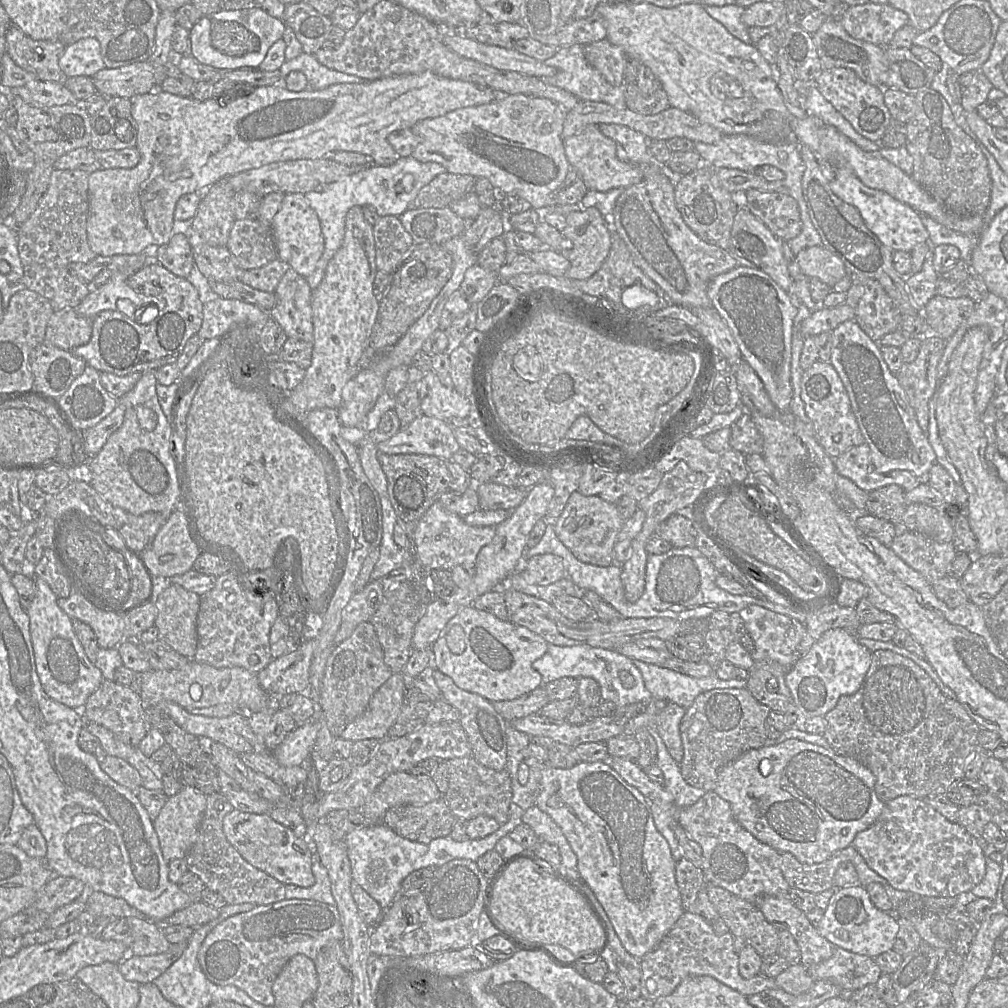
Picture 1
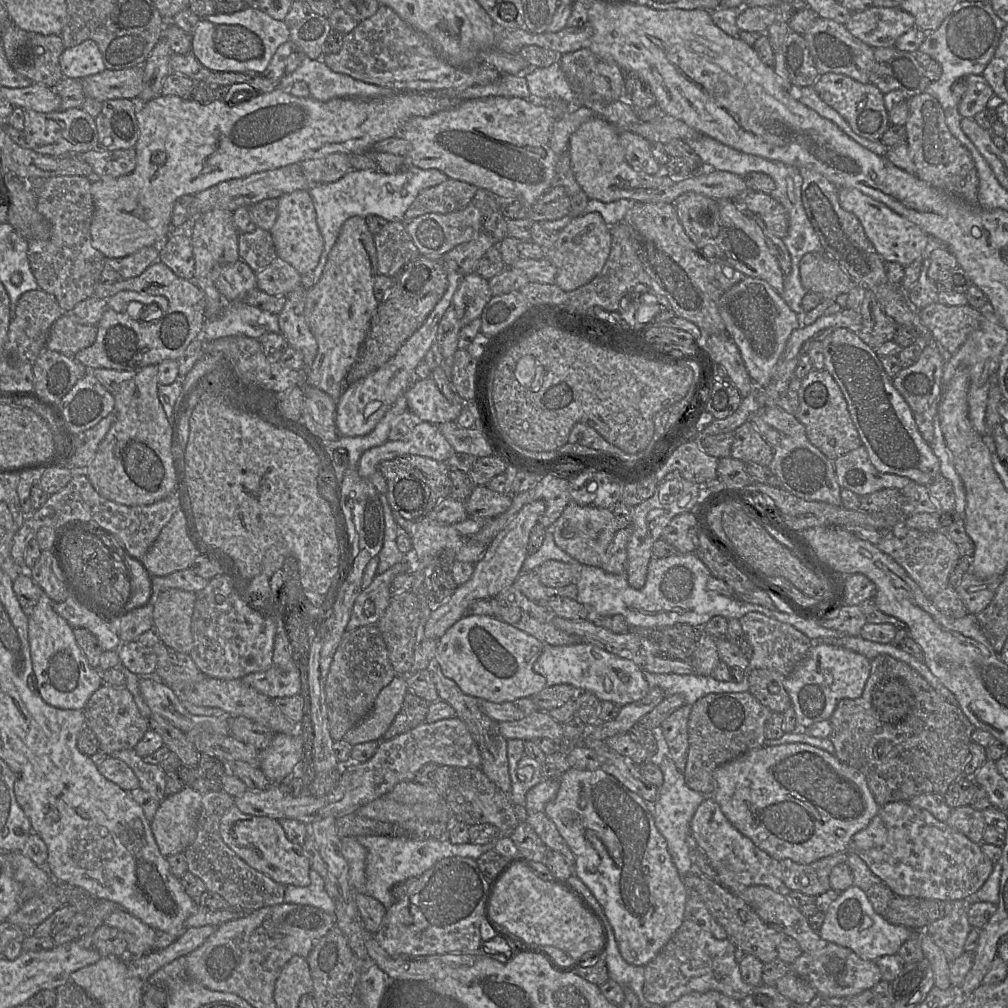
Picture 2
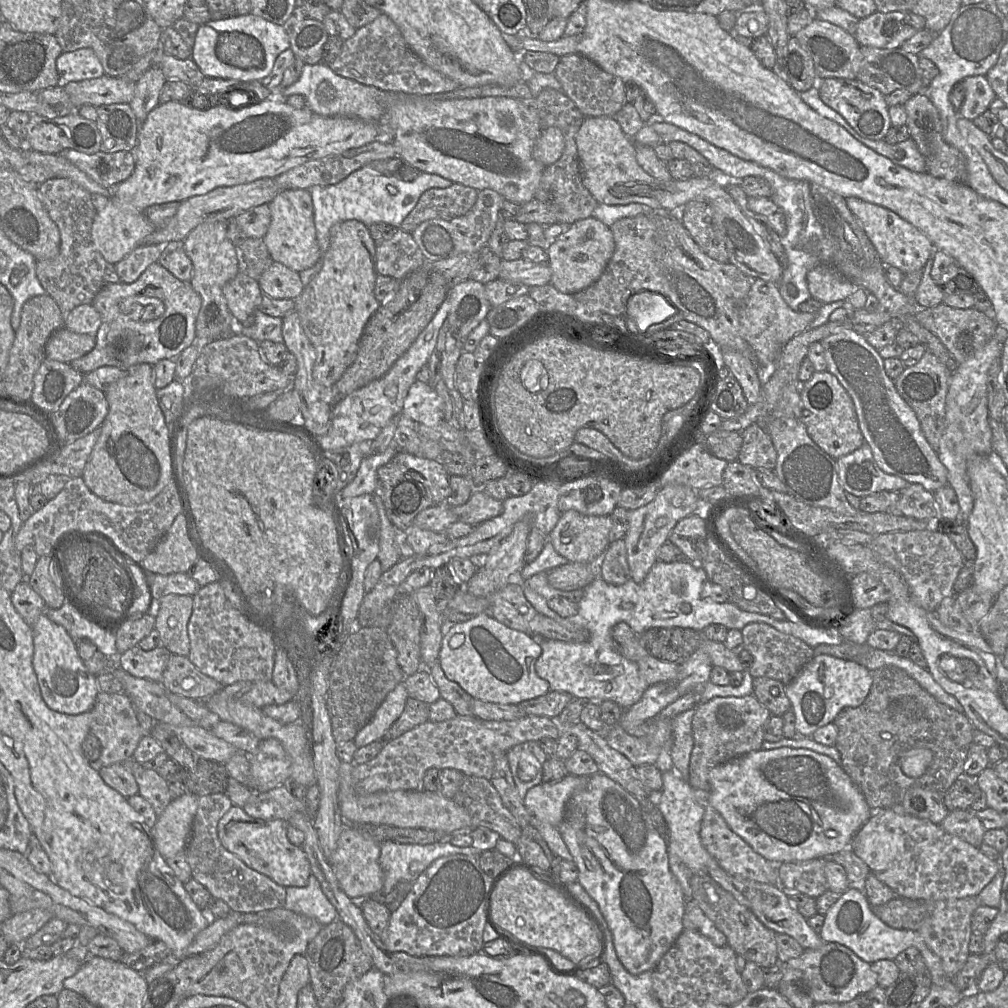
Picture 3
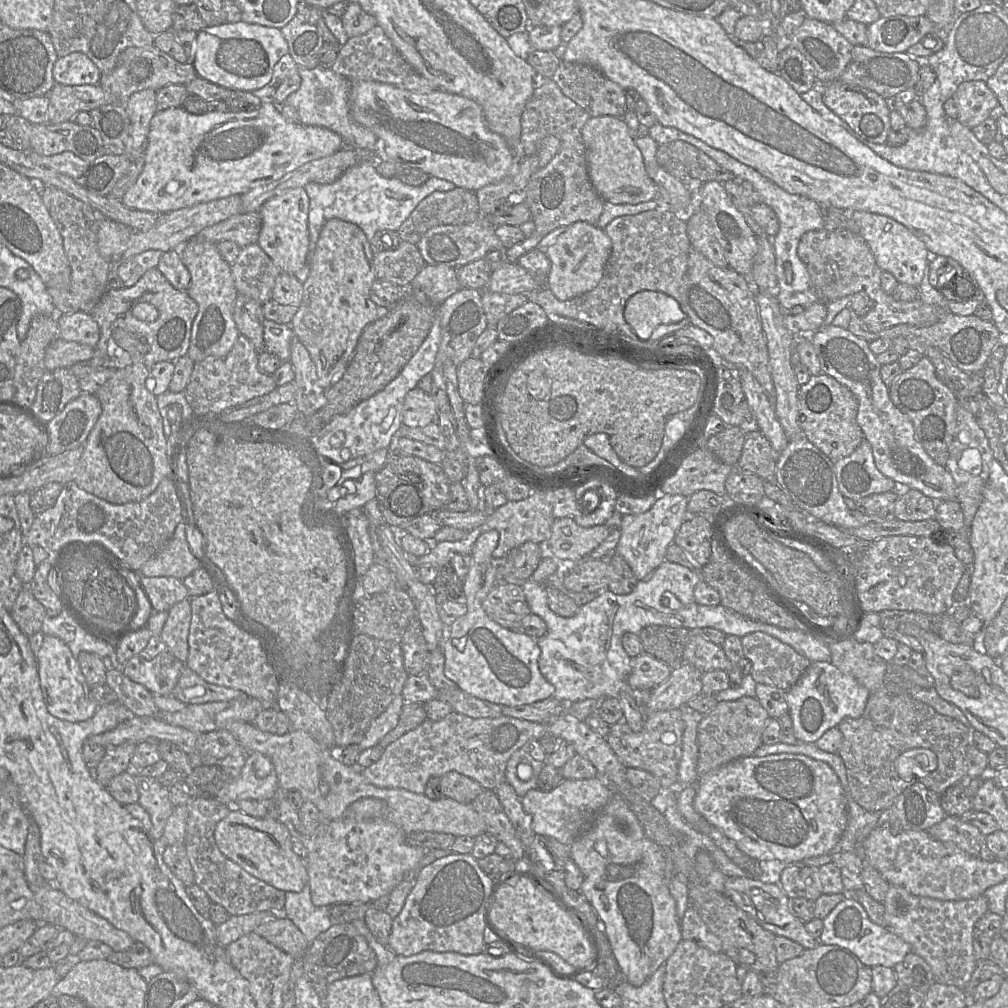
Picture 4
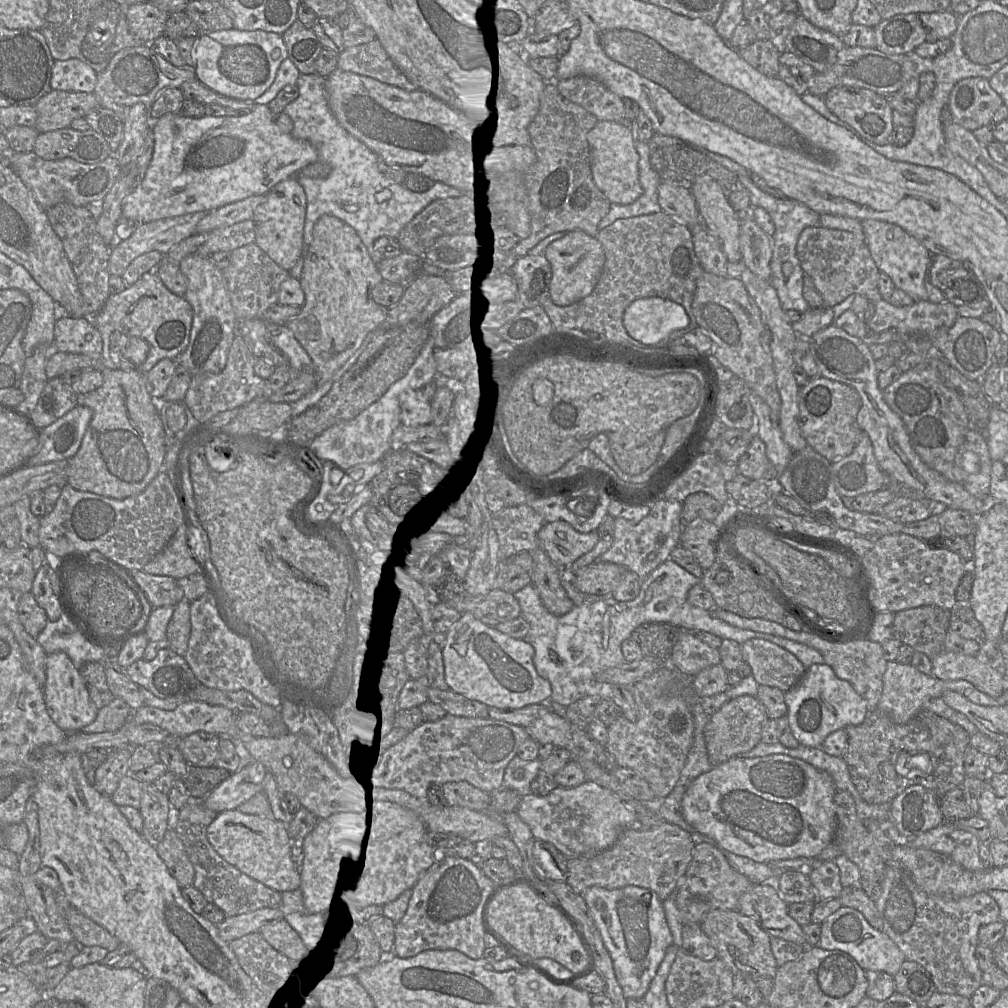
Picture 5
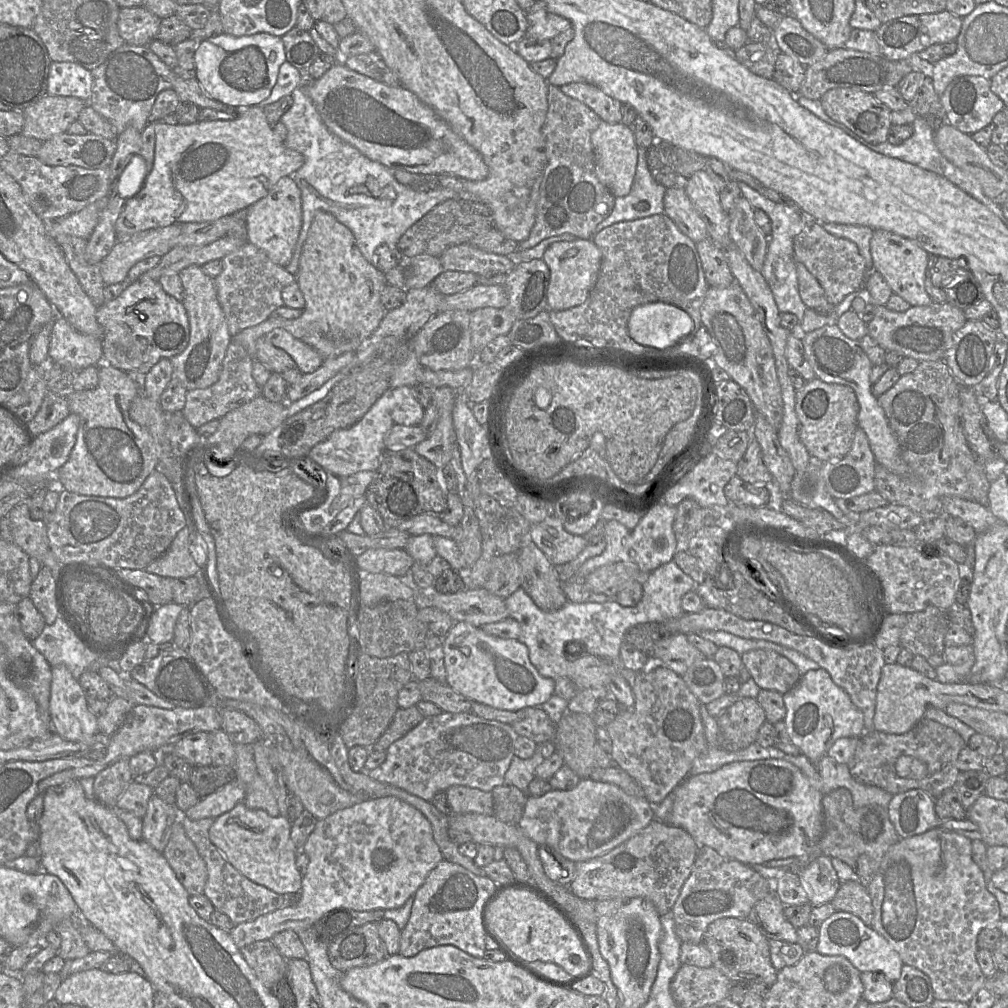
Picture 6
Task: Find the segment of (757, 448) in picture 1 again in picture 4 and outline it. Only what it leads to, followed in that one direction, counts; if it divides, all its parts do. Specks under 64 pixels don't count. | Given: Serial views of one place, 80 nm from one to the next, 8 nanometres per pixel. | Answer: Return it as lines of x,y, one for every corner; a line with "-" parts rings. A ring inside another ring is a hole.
756,429
746,433
737,465
762,480
774,480
778,455
773,451
769,440

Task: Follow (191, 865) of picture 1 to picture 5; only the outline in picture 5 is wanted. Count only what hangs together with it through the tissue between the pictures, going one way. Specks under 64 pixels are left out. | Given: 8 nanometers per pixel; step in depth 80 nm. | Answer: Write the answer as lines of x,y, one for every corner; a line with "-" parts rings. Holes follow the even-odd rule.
195,800
175,812
175,831
181,838
195,869
193,887
203,893
209,903
221,909
227,916
237,916
262,908
280,908
282,905
280,892
242,873
224,860
210,844
207,829
217,816
218,813
206,808
202,801

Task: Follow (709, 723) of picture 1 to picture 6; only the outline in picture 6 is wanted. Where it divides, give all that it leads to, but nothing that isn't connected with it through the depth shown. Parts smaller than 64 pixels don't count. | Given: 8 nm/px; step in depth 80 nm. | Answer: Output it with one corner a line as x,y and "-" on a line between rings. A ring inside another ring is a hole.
740,698
725,709
717,718
718,745
727,751
738,751
756,741
760,727
766,722
765,711
757,698

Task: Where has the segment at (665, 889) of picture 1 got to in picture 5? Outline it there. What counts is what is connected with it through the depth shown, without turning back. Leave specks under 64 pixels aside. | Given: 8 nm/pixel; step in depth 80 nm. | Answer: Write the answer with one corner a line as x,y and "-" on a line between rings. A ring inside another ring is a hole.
592,886
583,898
614,965
617,981
626,999
645,996
667,950
673,944
663,901
651,890
638,886
604,889

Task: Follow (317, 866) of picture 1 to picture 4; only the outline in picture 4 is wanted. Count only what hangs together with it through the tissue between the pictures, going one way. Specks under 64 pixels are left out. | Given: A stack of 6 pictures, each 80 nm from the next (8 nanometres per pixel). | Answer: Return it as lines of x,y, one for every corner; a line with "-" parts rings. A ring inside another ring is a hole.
309,881
300,892
285,893
284,913
312,943
322,932
332,926
330,906
315,906
311,901

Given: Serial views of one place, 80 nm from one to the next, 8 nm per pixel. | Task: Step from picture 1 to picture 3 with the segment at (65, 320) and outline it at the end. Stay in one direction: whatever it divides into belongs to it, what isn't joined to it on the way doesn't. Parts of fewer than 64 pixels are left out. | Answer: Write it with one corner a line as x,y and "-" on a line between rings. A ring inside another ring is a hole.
65,326
56,330
45,345
45,358
71,363
89,353
96,344
96,336
79,334

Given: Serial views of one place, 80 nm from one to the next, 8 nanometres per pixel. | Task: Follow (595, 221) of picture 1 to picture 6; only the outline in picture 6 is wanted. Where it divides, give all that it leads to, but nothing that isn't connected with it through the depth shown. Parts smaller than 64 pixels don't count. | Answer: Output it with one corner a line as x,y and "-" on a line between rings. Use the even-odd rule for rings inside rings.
593,240
555,242
546,249
543,260
550,270
547,310
561,311
584,303
598,280
601,266
601,252

